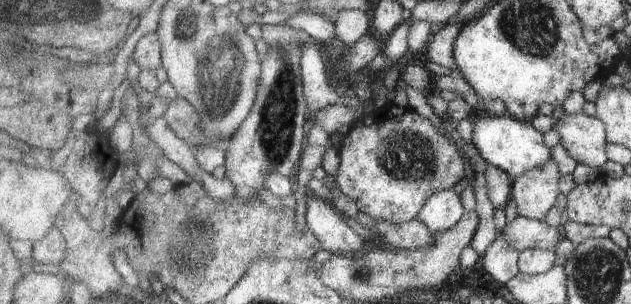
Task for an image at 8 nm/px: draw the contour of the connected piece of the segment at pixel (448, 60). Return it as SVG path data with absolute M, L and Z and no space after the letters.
M453 20L449 24L434 30L433 41L429 44L429 58L433 60L433 63L451 69L453 72L458 70L454 51L459 36L462 36L464 24L464 22Z

